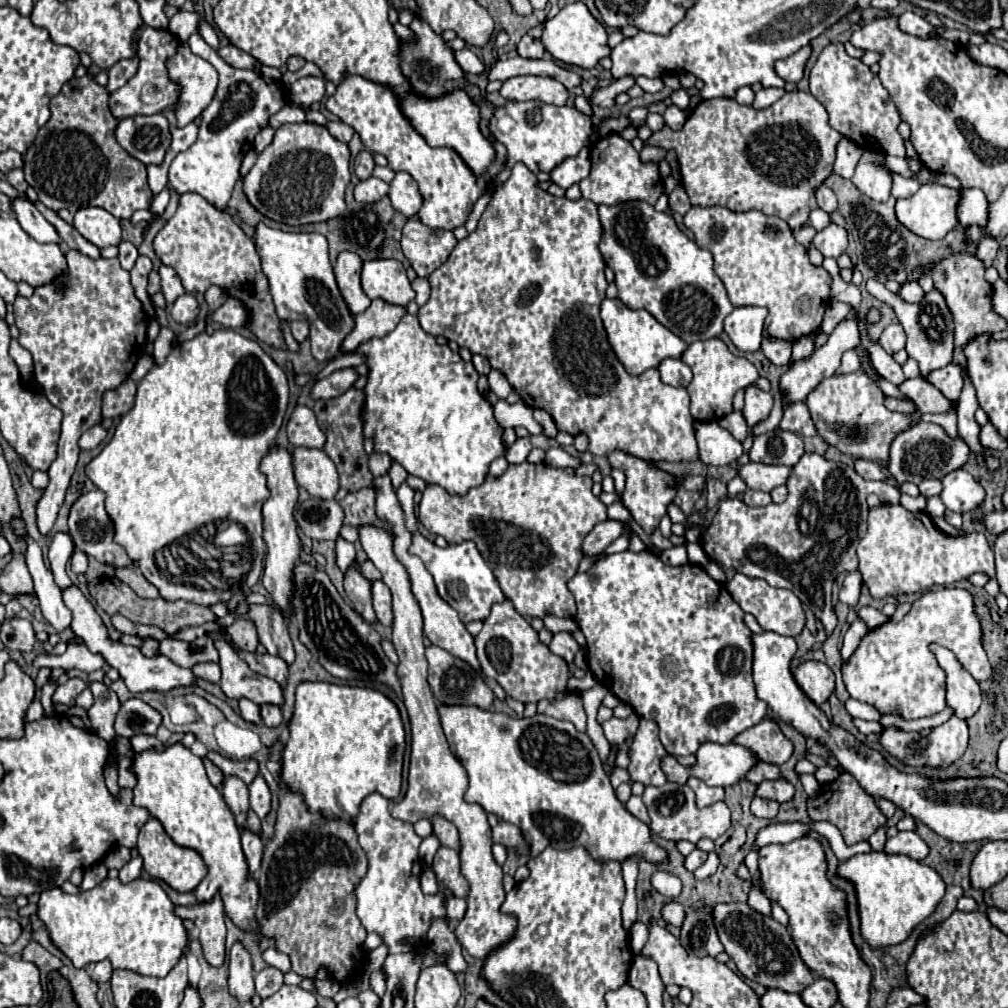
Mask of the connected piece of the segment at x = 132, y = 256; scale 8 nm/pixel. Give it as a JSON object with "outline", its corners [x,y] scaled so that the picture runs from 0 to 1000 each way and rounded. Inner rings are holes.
{"outline":[[[121,239],[117,245],[119,245],[119,253],[117,253],[119,263],[121,263],[125,269],[129,269],[129,267],[133,265],[133,259],[135,259],[135,255],[137,255],[137,249],[135,249],[135,245],[133,245],[129,239]]]}

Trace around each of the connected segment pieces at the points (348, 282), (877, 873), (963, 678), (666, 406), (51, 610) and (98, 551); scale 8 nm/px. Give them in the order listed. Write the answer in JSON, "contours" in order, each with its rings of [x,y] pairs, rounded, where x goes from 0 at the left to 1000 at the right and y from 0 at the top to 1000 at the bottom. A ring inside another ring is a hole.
{"contours":[[[[353,251],[335,253],[335,259],[331,261],[331,273],[337,291],[347,307],[347,313],[355,313],[367,303],[367,297],[357,283],[357,269],[359,269],[359,257]]],[[[877,844],[847,848],[831,860],[831,866],[849,878],[853,898],[853,926],[867,941],[897,936],[907,920],[927,906],[937,890],[937,874],[921,858],[899,848],[881,848]]],[[[927,640],[927,650],[931,652],[931,658],[935,660],[935,664],[938,664],[940,701],[946,705],[948,711],[962,713],[964,709],[968,709],[974,697],[970,678],[966,676],[966,672],[962,672],[962,668],[958,668],[958,664],[954,664],[954,660],[950,660],[950,654],[940,644]]],[[[513,162],[508,166],[503,180],[492,188],[490,197],[484,201],[482,209],[478,211],[478,215],[474,219],[474,227],[470,231],[466,231],[462,237],[454,239],[452,247],[446,251],[442,261],[437,263],[425,275],[427,283],[429,283],[429,295],[415,309],[417,322],[427,332],[440,332],[444,338],[452,338],[456,344],[462,344],[466,350],[480,352],[490,366],[494,366],[502,372],[502,376],[506,378],[510,388],[518,394],[518,398],[524,404],[526,402],[536,404],[536,406],[540,406],[548,412],[554,428],[562,428],[565,432],[581,428],[583,436],[585,436],[585,447],[589,451],[603,451],[603,449],[615,445],[615,447],[621,447],[621,449],[635,453],[639,457],[645,457],[645,459],[653,459],[653,457],[692,457],[694,453],[692,453],[692,441],[690,441],[690,434],[688,434],[688,416],[683,408],[683,402],[685,402],[683,388],[679,384],[667,384],[667,382],[657,380],[653,366],[643,366],[641,370],[637,370],[633,374],[625,374],[621,370],[621,366],[617,364],[617,360],[611,356],[607,344],[603,342],[601,328],[599,328],[599,322],[597,322],[597,316],[595,316],[595,301],[599,299],[601,285],[603,285],[603,279],[599,275],[601,261],[599,261],[599,255],[593,247],[595,233],[597,233],[597,225],[595,225],[595,219],[593,219],[591,201],[587,201],[583,197],[565,199],[562,195],[550,195],[550,193],[534,188],[532,186],[532,174],[519,162]]],[[[12,513],[10,515],[10,523],[12,523],[14,531],[18,531],[18,533],[22,533],[26,537],[26,549],[24,549],[24,553],[26,553],[26,561],[30,564],[30,570],[34,574],[34,586],[36,586],[36,592],[40,596],[40,604],[42,604],[44,614],[56,626],[67,624],[69,616],[71,616],[71,608],[63,600],[62,584],[54,578],[52,566],[44,561],[40,541],[28,531],[26,519],[24,519],[22,513]]],[[[93,485],[85,491],[81,491],[69,507],[69,515],[67,515],[67,523],[69,523],[69,533],[73,537],[73,543],[89,553],[93,553],[95,557],[109,561],[109,563],[133,563],[133,557],[125,551],[125,547],[121,545],[121,541],[113,539],[113,519],[109,515],[109,511],[103,505],[103,489],[99,485]]]]}

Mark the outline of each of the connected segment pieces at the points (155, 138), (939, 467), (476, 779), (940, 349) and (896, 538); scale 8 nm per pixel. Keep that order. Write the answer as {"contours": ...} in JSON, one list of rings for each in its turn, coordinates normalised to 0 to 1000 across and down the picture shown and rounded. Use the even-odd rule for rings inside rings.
{"contours":[[[[161,112],[127,116],[117,122],[117,142],[143,164],[161,162],[169,146],[167,120]]],[[[911,420],[909,426],[901,426],[887,436],[883,443],[883,461],[881,467],[889,477],[903,477],[913,479],[917,475],[935,475],[942,467],[952,465],[962,453],[960,441],[952,434],[942,434],[933,422],[929,420]]],[[[438,699],[437,701],[437,713],[438,713],[438,721],[440,721],[440,727],[442,727],[442,733],[446,737],[446,743],[448,747],[454,751],[454,755],[460,759],[462,767],[464,767],[464,785],[462,785],[462,795],[464,797],[474,797],[478,799],[484,807],[490,807],[494,809],[496,813],[516,820],[520,832],[524,834],[526,838],[526,846],[532,850],[542,838],[550,838],[552,842],[565,842],[565,840],[579,840],[587,852],[595,854],[595,856],[601,856],[601,854],[619,854],[623,850],[631,850],[631,852],[639,852],[643,856],[661,856],[663,854],[663,846],[661,842],[657,842],[649,832],[647,832],[647,824],[641,816],[633,814],[615,795],[613,791],[609,789],[609,783],[605,779],[605,773],[603,773],[603,767],[599,765],[597,761],[597,755],[591,747],[591,741],[589,737],[585,735],[585,731],[581,727],[575,727],[569,723],[569,719],[565,719],[563,715],[554,715],[554,713],[548,713],[548,711],[542,711],[542,709],[532,709],[528,713],[508,713],[500,707],[488,707],[488,705],[480,705],[480,703],[470,703],[470,701],[462,701],[462,699],[456,699],[456,701],[442,701]]],[[[867,277],[859,279],[859,289],[863,293],[867,293],[869,297],[877,299],[879,303],[883,303],[889,309],[889,313],[891,313],[891,316],[893,316],[893,320],[895,320],[895,324],[899,328],[899,334],[901,334],[901,340],[899,340],[901,354],[905,354],[907,358],[911,358],[913,374],[915,376],[919,376],[923,368],[938,364],[944,358],[944,340],[946,340],[944,311],[938,305],[937,295],[929,287],[923,289],[923,291],[919,291],[919,295],[913,301],[907,301],[907,303],[895,299],[891,293],[883,291],[873,279],[867,279]]],[[[875,499],[873,503],[863,503],[861,511],[861,529],[851,541],[851,557],[857,570],[857,578],[867,594],[875,594],[879,590],[887,592],[891,588],[909,588],[931,580],[942,580],[948,576],[954,576],[962,572],[964,568],[978,568],[982,572],[988,572],[986,563],[986,547],[984,547],[976,529],[962,529],[958,533],[942,533],[935,529],[919,509],[903,509],[895,501]]]]}

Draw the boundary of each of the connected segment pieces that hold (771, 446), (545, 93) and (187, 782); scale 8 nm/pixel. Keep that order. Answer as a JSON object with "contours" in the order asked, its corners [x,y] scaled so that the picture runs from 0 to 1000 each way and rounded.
{"contours":[[[[768,426],[748,436],[748,441],[742,451],[744,451],[744,457],[786,463],[798,451],[798,439],[796,439],[796,434],[792,434],[790,430]]],[[[530,74],[508,76],[500,80],[496,94],[504,100],[536,98],[548,104],[560,104],[563,100],[563,88],[556,80],[544,76],[530,76]]],[[[181,737],[165,741],[161,747],[153,747],[153,743],[145,747],[137,747],[133,753],[131,765],[137,771],[137,779],[133,781],[133,799],[147,803],[171,830],[171,834],[179,840],[192,842],[204,852],[206,866],[192,882],[194,892],[198,896],[210,894],[218,888],[224,908],[230,916],[242,926],[256,928],[258,943],[272,939],[272,932],[258,926],[254,900],[258,882],[252,870],[248,870],[246,856],[238,838],[238,822],[232,814],[230,805],[226,803],[220,787],[206,775],[200,753],[190,749]]]]}

